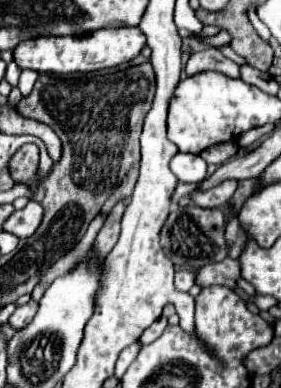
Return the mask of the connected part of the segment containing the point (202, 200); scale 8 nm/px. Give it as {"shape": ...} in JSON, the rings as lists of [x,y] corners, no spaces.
{"shape":[[[229,179],[229,181],[223,181],[221,185],[213,187],[213,189],[207,189],[207,191],[195,191],[193,193],[193,203],[199,205],[199,207],[207,207],[207,209],[213,209],[213,207],[223,207],[235,193],[237,189],[237,181],[235,179]]]}

